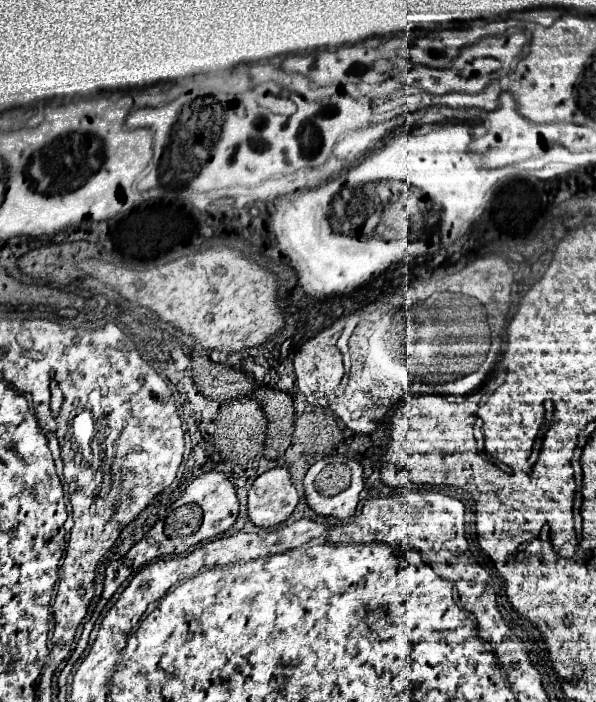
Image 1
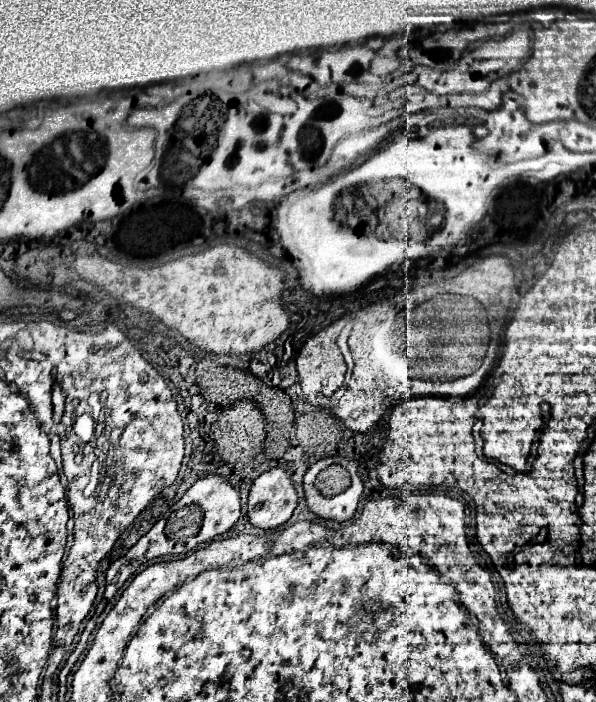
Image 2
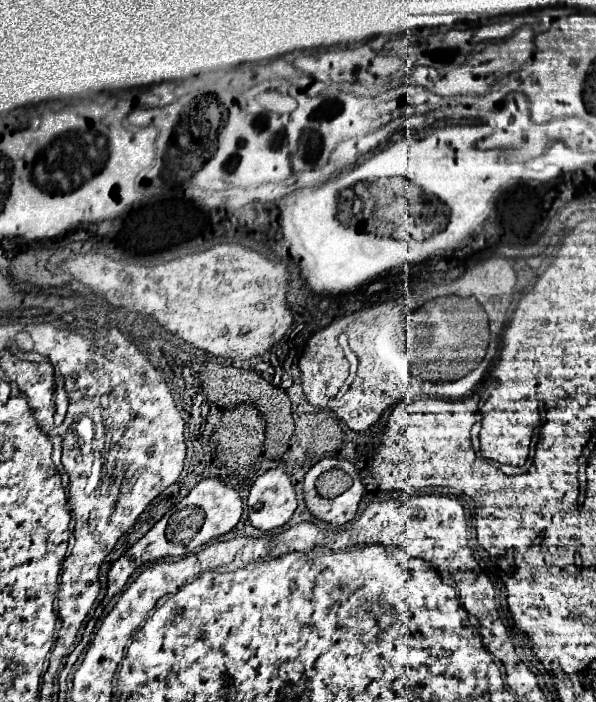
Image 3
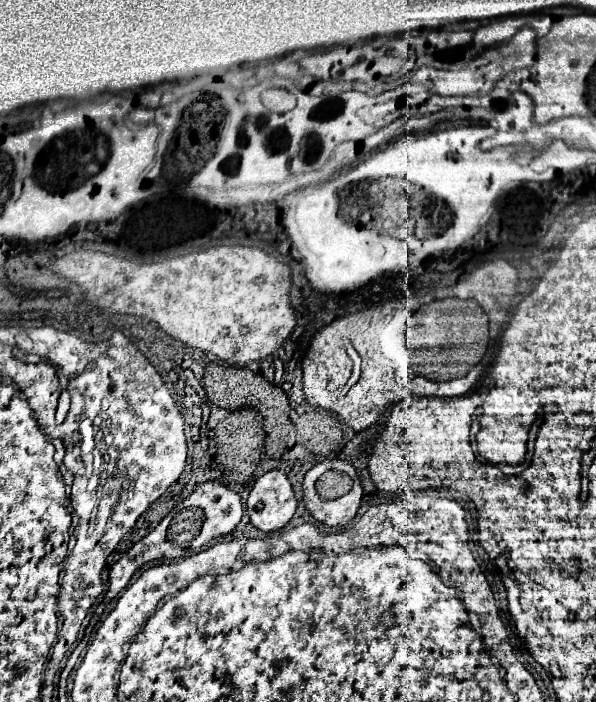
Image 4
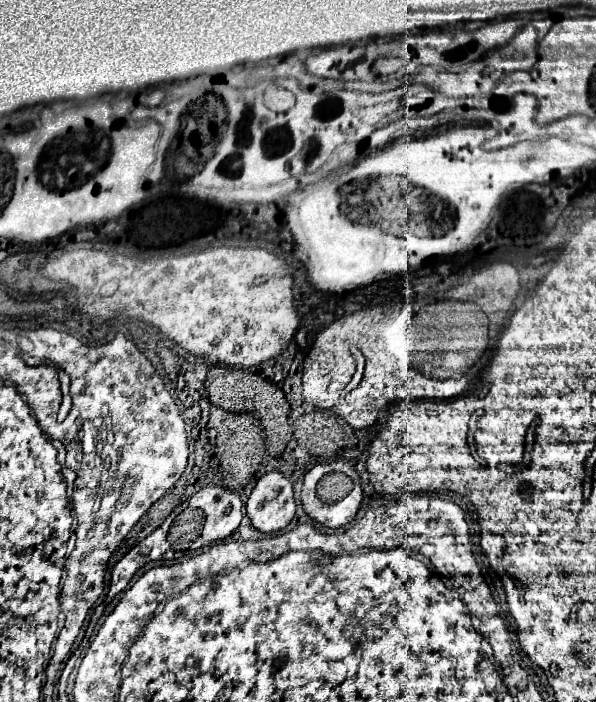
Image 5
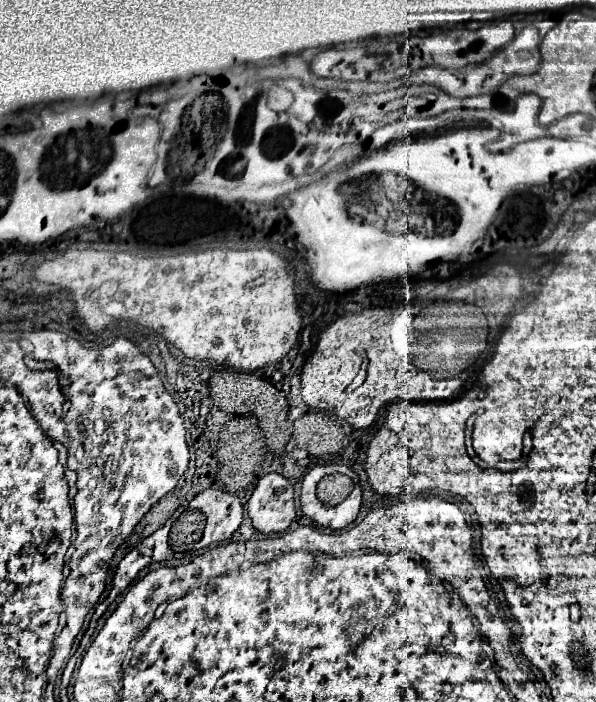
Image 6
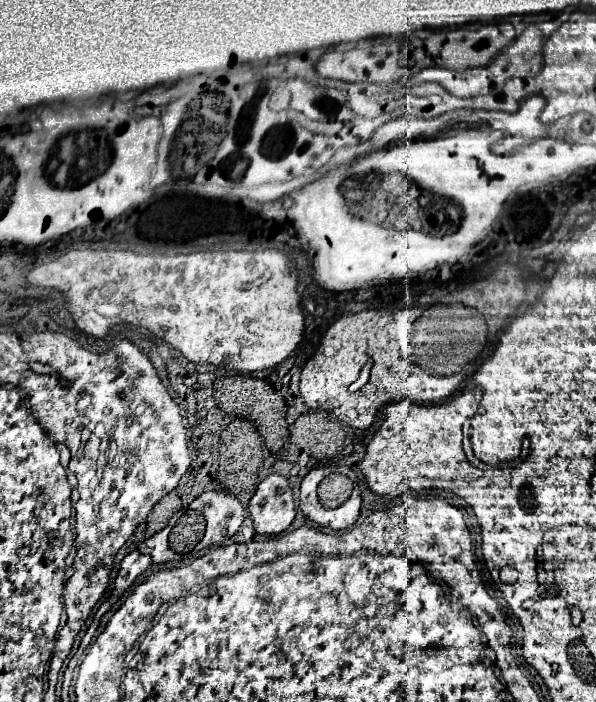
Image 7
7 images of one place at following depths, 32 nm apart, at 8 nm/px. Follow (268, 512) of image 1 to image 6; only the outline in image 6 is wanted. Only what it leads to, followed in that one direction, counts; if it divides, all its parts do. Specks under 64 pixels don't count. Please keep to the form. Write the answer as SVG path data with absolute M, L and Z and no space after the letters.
M266 474L248 500L248 516L262 534L284 532L296 516L292 484L280 474Z

